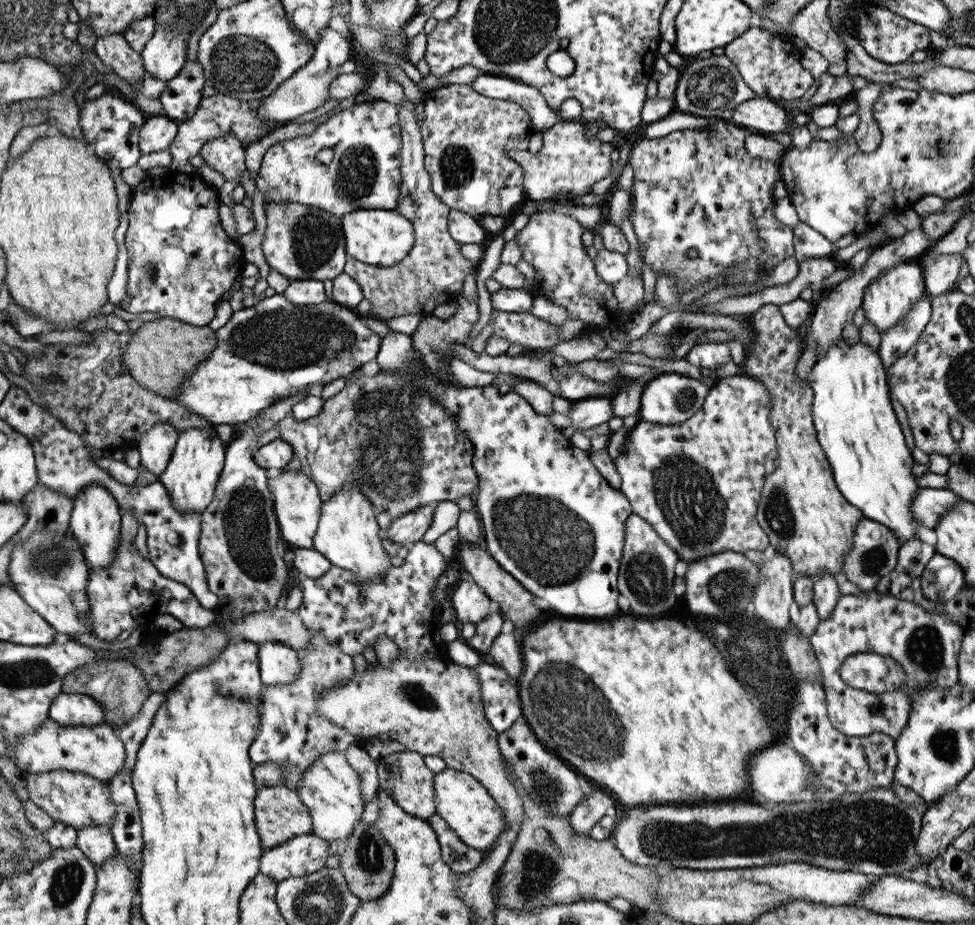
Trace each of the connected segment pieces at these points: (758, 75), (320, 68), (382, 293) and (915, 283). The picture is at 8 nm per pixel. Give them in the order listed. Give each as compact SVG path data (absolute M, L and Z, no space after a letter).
M760 24L750 26L744 34L724 46L724 55L737 66L739 74L756 96L776 102L800 99L816 84L812 74L800 63L802 48L798 48L788 34L772 34Z
M331 27L322 31L322 39L314 50L314 56L306 67L298 71L289 80L281 85L272 95L262 99L262 105L258 105L256 116L262 122L289 122L296 117L316 110L330 99L330 84L337 79L339 66L348 60L350 54L350 38L346 38Z
M406 98L402 105L397 106L402 136L399 154L402 184L408 188L408 196L416 206L416 218L411 221L415 232L414 246L408 255L392 266L374 266L348 257L344 270L360 285L363 296L372 304L366 315L385 322L394 316L407 314L424 313L431 319L430 314L436 306L458 298L466 275L478 266L477 261L466 260L460 254L461 244L453 239L448 230L451 208L432 192L430 175L424 167L421 126L414 108L414 101L408 101Z
M916 260L900 261L900 263L888 267L872 281L864 291L862 308L865 318L875 324L880 334L886 329L902 323L902 317L906 317L908 311L912 311L916 301L925 293L925 282L922 276L922 267Z

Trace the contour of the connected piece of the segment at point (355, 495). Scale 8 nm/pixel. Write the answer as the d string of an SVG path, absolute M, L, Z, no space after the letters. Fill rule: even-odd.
M357 482L346 484L345 488L322 503L318 528L312 543L313 549L320 552L332 566L350 570L360 585L370 578L386 576L390 567L390 558L382 546L382 529L377 520L378 512L370 499L363 494Z

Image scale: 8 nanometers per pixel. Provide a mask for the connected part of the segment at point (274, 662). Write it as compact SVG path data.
M278 641L258 643L262 684L290 683L302 671L300 655L290 645Z

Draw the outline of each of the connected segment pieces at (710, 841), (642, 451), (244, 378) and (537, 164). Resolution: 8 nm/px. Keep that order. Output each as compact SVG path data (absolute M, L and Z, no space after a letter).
M893 786L890 787L878 787L870 791L864 791L862 793L846 793L840 795L838 799L833 801L816 801L800 800L789 803L773 803L772 801L766 801L763 804L758 802L720 802L720 804L708 804L708 806L688 806L686 804L652 804L647 807L646 805L638 806L638 808L628 811L626 815L621 815L617 820L616 827L613 829L612 841L616 845L616 848L620 850L622 856L626 859L630 859L630 862L638 865L647 865L650 868L659 869L743 869L748 867L765 867L768 865L778 865L783 863L808 863L816 865L817 867L827 868L830 870L842 870L860 872L865 875L876 875L881 878L884 875L900 875L904 870L913 871L914 869L924 866L922 864L922 858L918 856L916 852L916 845L920 831L922 828L922 818L924 812L933 804L926 804L924 810L920 812L916 806L908 806L908 804L902 802L896 792L894 792Z
M736 374L718 379L716 384L714 384L712 388L709 388L702 408L700 408L692 418L689 418L686 423L664 425L639 420L634 432L626 436L624 447L620 448L620 454L613 460L616 470L621 477L619 490L628 498L628 501L630 501L632 512L650 523L652 527L654 527L654 530L658 532L658 535L666 541L666 544L676 550L676 553L682 561L693 562L694 560L699 560L700 558L705 558L712 554L719 554L720 552L730 551L745 553L748 550L764 552L770 548L768 535L766 535L766 531L760 526L756 516L767 476L770 476L770 474L774 472L774 469L776 469L776 465L778 465L777 454L775 452L775 433L772 429L769 417L771 410L772 402L770 402L770 396L768 396L766 386L764 386L762 382L750 378L750 376L745 377L744 375Z
M275 293L270 297L260 297L256 299L251 307L244 307L239 311L234 311L230 319L224 326L224 329L219 332L218 345L213 350L213 354L208 360L198 363L196 371L184 379L180 383L180 389L178 389L178 398L175 400L180 401L189 412L193 414L202 416L208 423L212 423L214 426L221 424L234 425L237 423L244 423L252 420L261 411L265 411L270 405L278 402L278 399L286 399L290 395L296 395L300 392L309 391L312 386L318 386L321 384L326 386L326 384L340 379L342 377L347 378L348 375L352 374L354 371L358 370L365 362L370 362L378 356L380 352L380 346L382 346L382 337L376 334L372 329L368 328L365 324L364 315L358 312L356 307L346 307L344 304L338 304L332 301L322 302L322 304L308 304L306 306L296 305L290 301L283 294Z
M580 119L562 121L559 120L552 128L543 131L543 145L539 152L533 154L530 151L512 150L509 155L510 158L518 162L523 170L523 187L527 200L544 202L544 198L554 198L560 194L588 194L591 192L592 186L606 178L608 172L612 168L612 160L610 154L614 150L614 146L610 142L600 141L596 135L586 136L586 129L584 129L584 122Z

